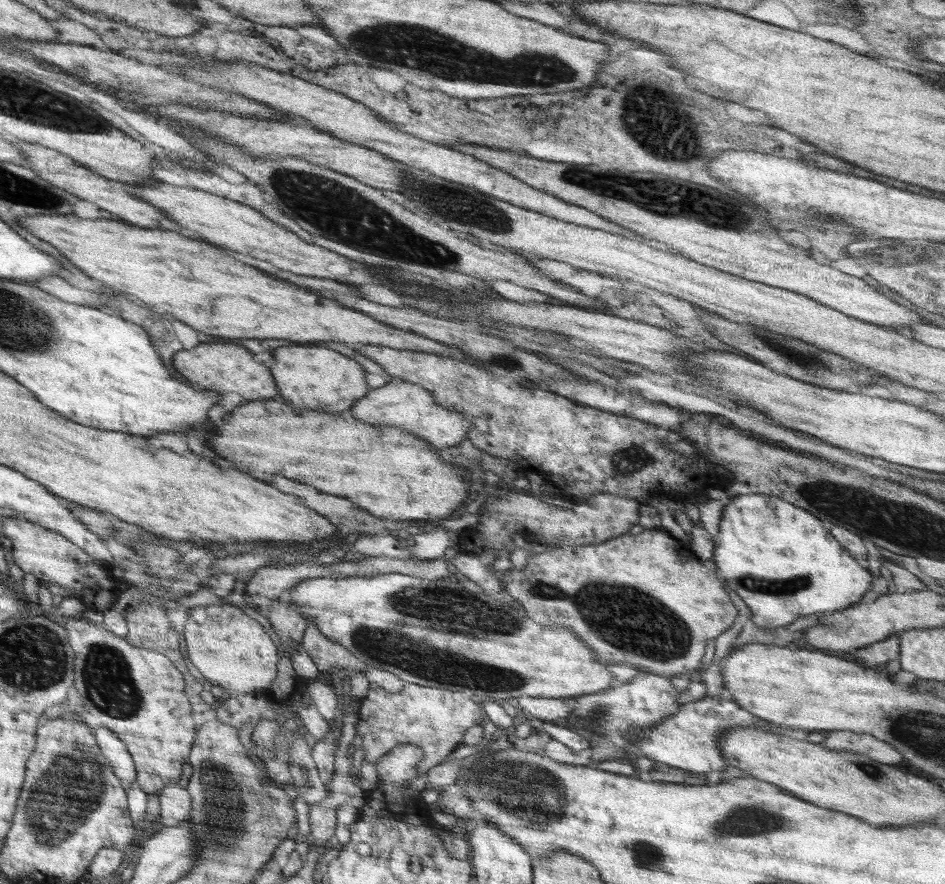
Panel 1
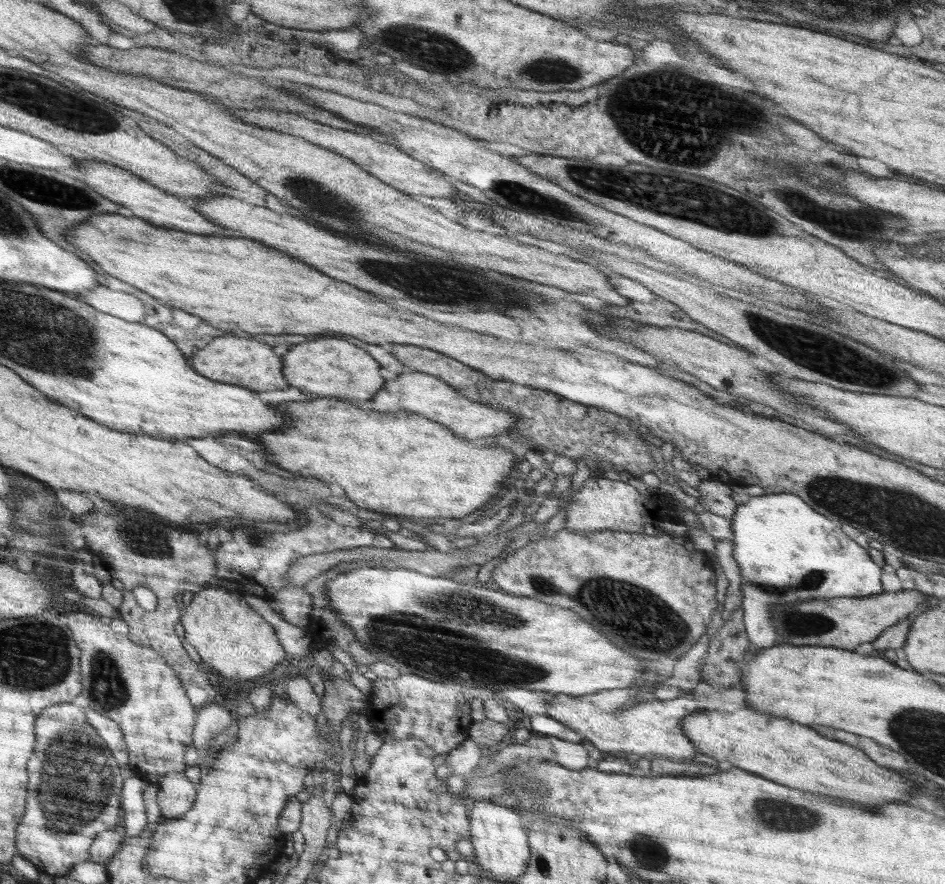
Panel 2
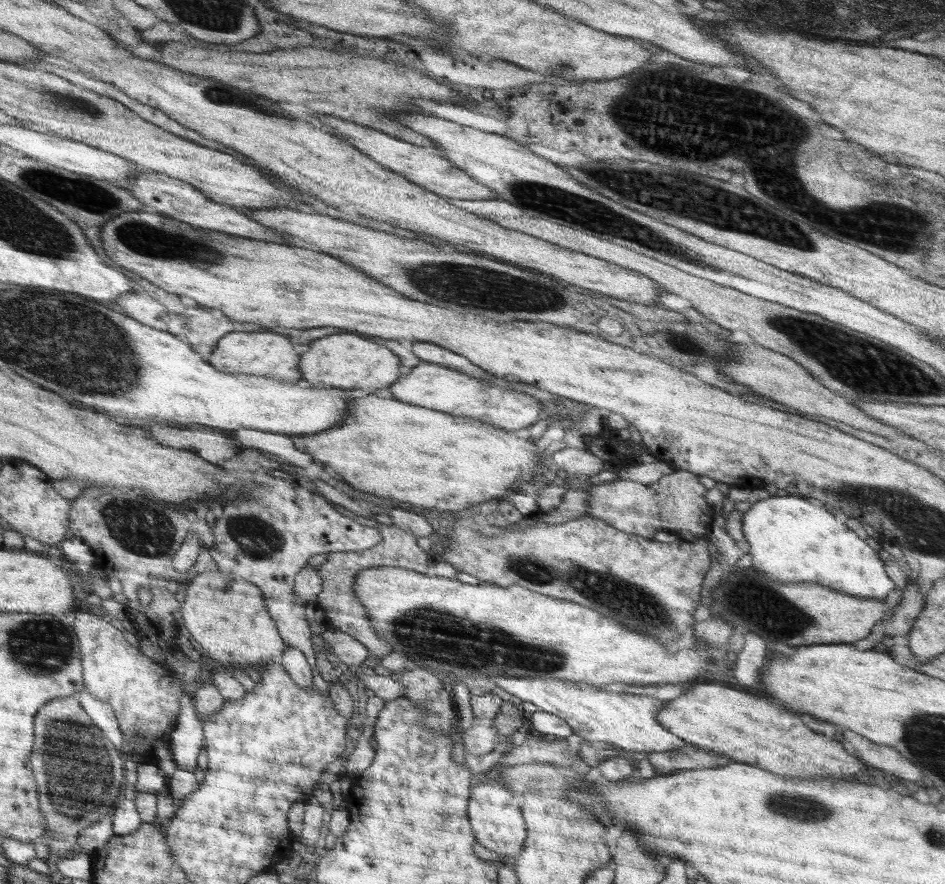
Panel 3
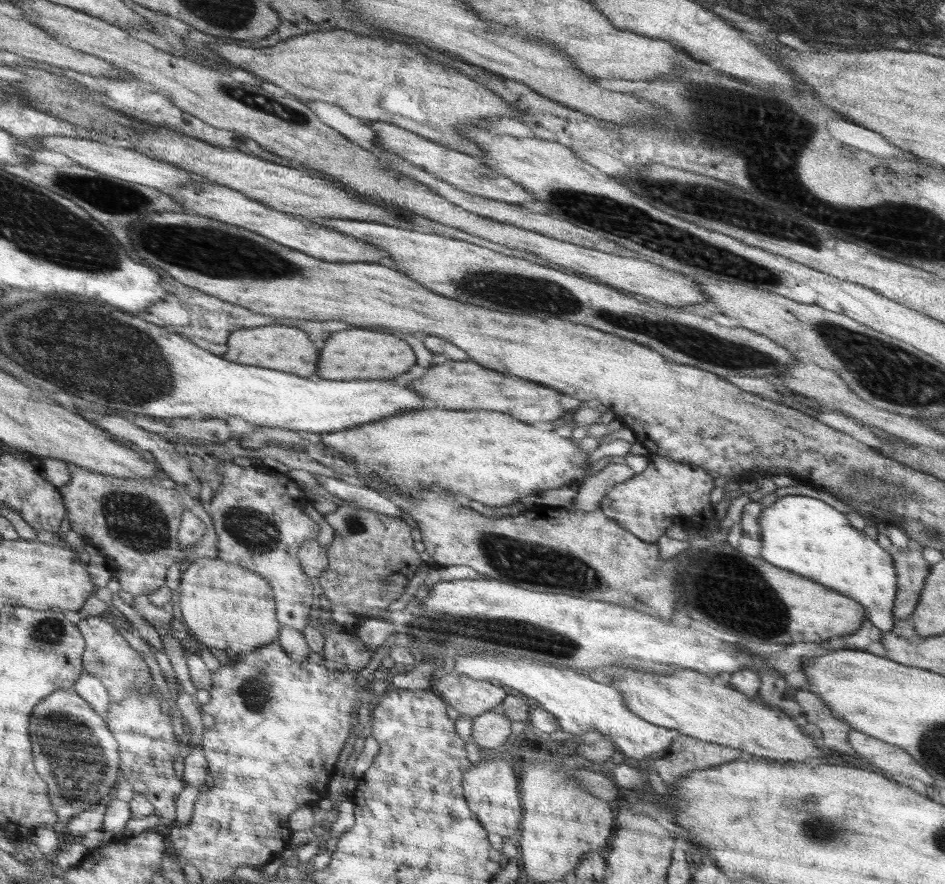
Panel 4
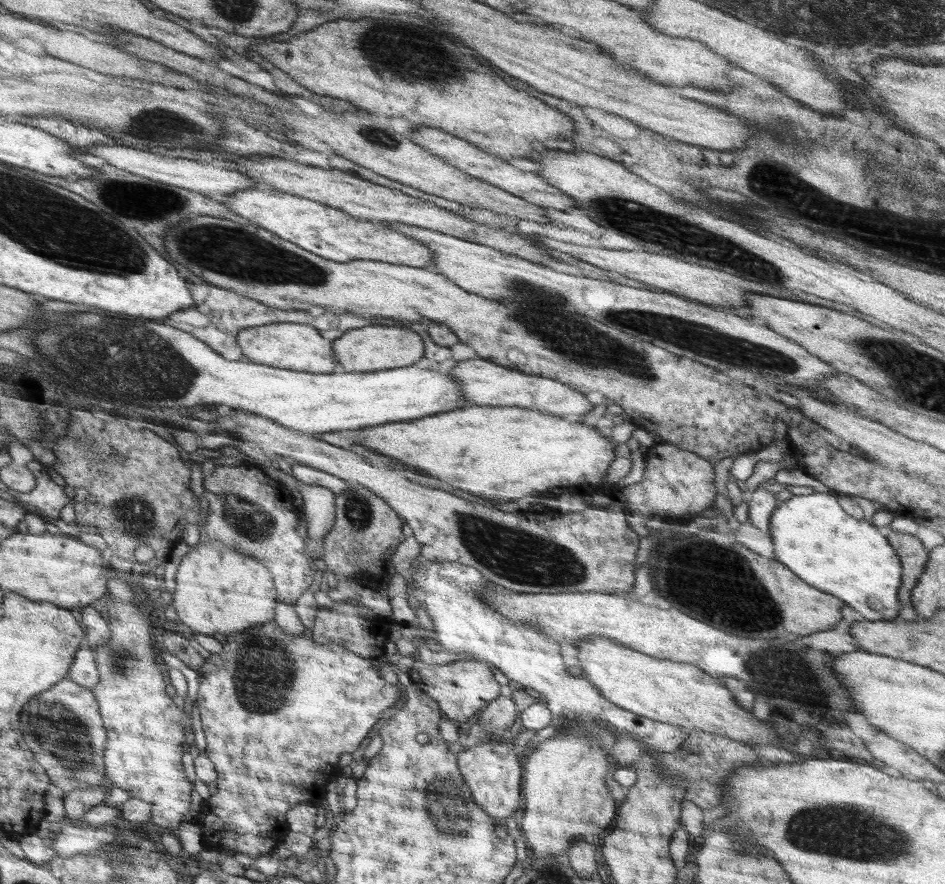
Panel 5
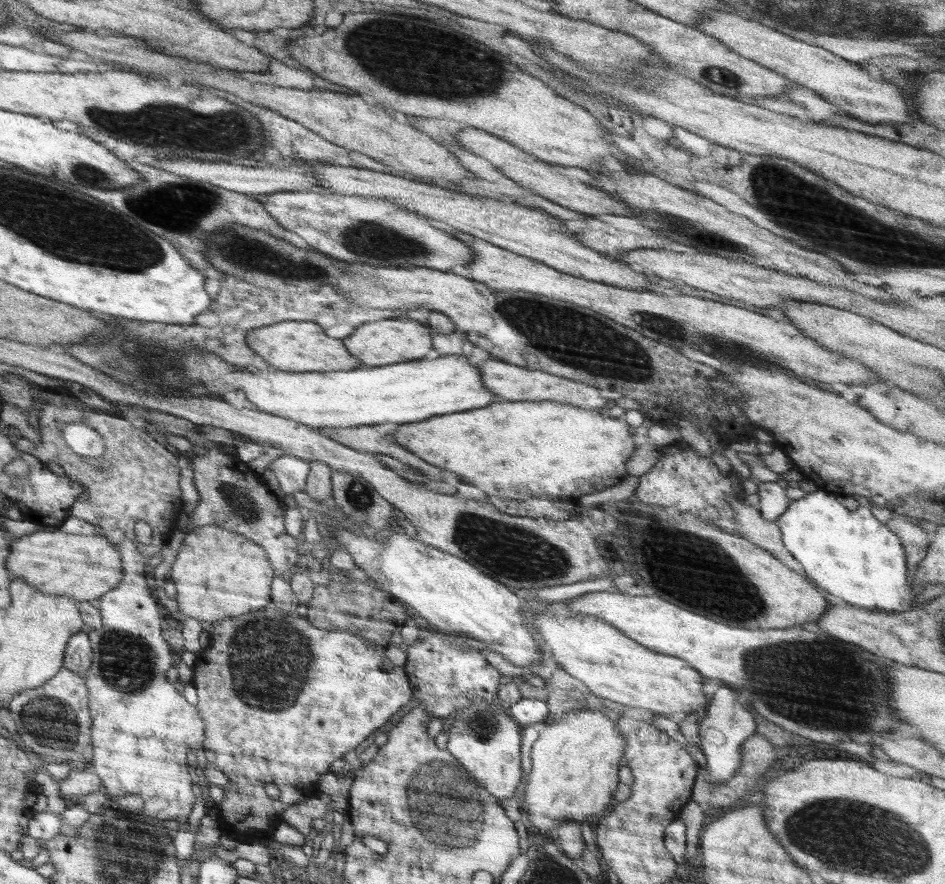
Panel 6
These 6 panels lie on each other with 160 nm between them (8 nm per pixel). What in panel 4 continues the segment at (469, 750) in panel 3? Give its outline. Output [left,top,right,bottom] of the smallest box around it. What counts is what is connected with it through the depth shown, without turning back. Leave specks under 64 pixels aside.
[471,707,516,750]

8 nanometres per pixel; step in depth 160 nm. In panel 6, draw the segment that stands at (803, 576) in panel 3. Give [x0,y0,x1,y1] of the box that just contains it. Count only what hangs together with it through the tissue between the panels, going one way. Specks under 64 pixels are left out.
[775,490,919,613]

